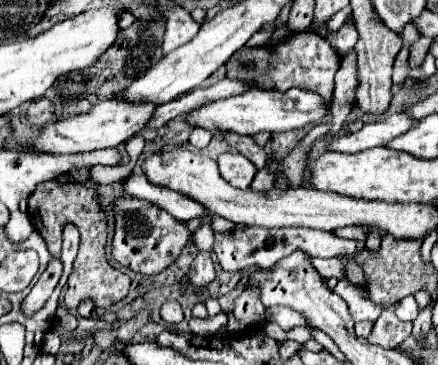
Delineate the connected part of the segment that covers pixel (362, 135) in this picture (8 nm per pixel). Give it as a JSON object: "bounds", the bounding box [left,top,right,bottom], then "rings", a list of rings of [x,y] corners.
{"bounds":[327,112,417,154],"rings":[[[403,112],[393,114],[393,116],[385,118],[383,122],[379,118],[375,122],[363,124],[363,128],[357,130],[357,132],[339,136],[337,140],[329,142],[327,150],[355,154],[355,152],[361,152],[361,150],[383,146],[383,144],[387,144],[387,140],[393,140],[395,136],[401,136],[403,132],[407,132],[407,128],[411,128],[411,124],[417,124],[417,120],[411,120],[409,116],[403,116]]]}

